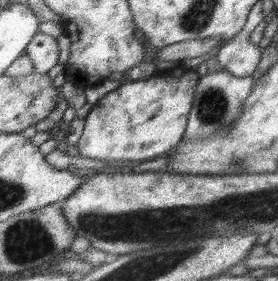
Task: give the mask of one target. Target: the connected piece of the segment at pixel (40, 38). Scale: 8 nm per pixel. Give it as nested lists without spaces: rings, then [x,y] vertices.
[[[38,32],[28,44],[26,55],[34,64],[35,73],[48,74],[58,64],[58,43],[56,38]]]

